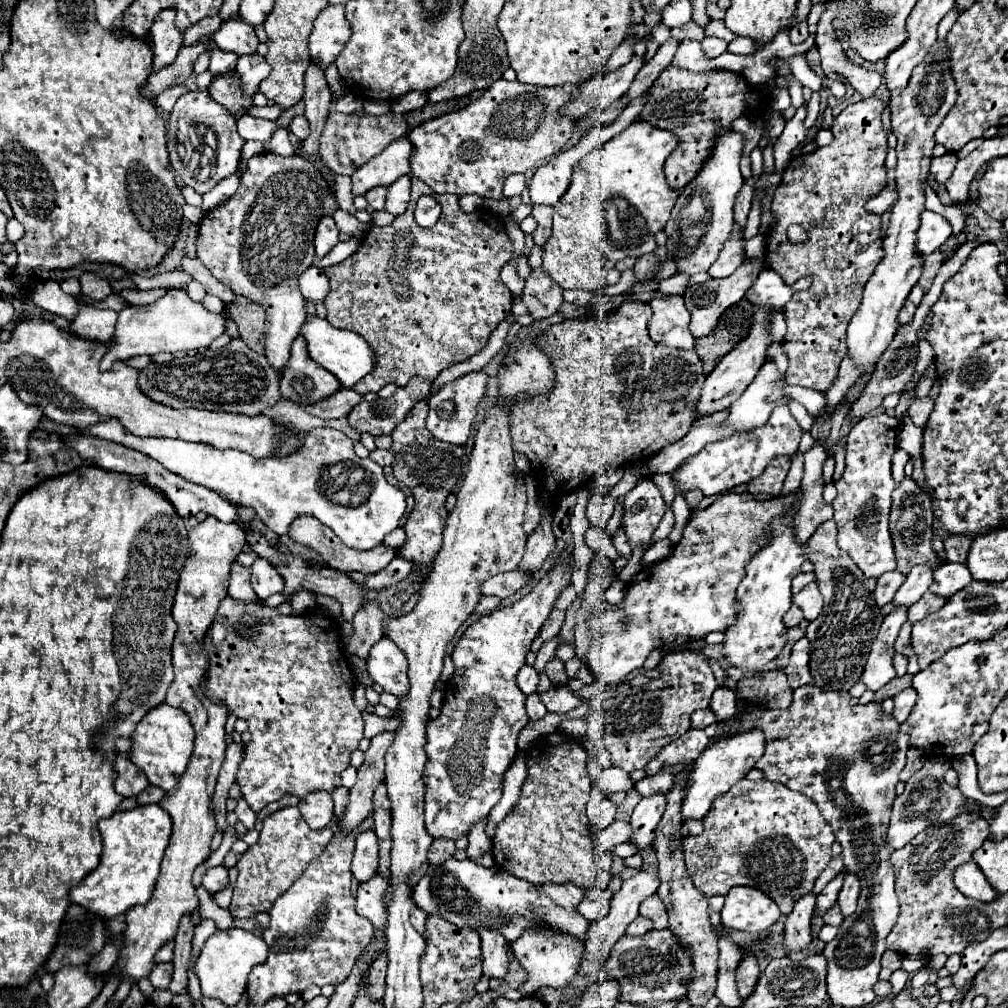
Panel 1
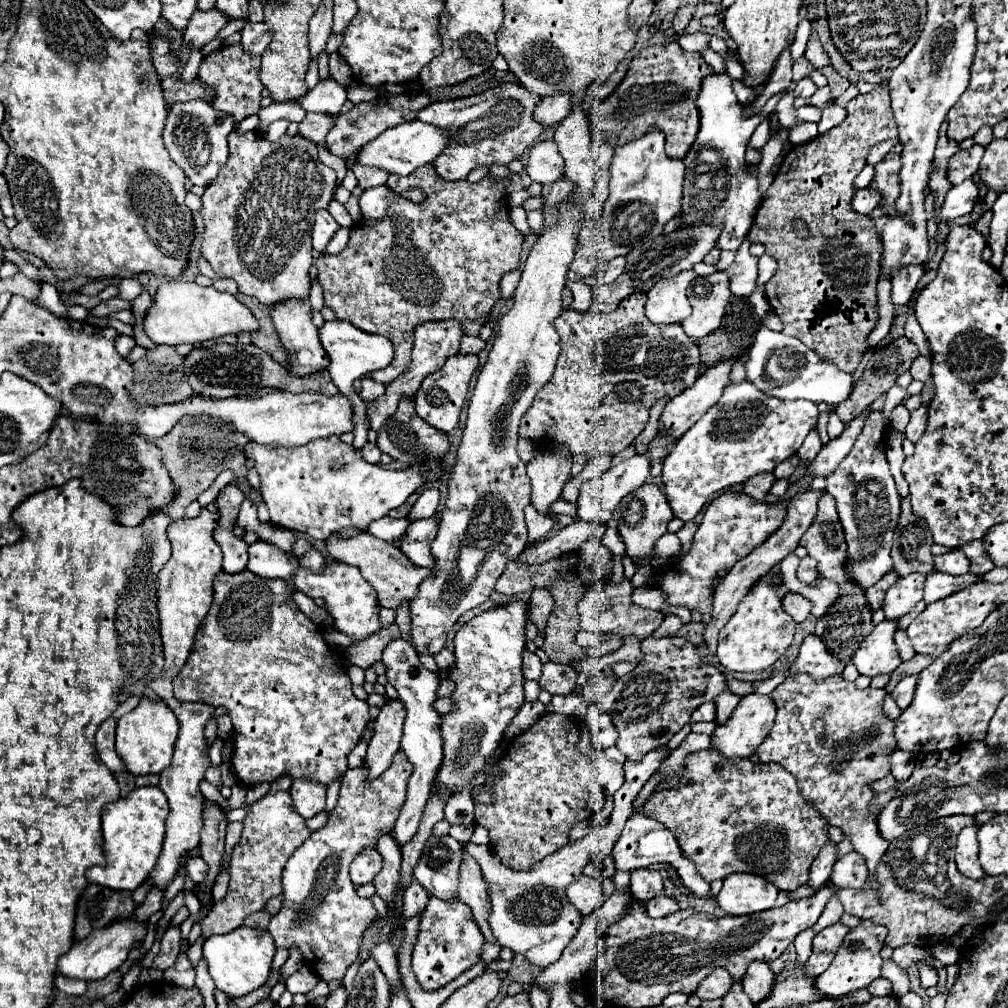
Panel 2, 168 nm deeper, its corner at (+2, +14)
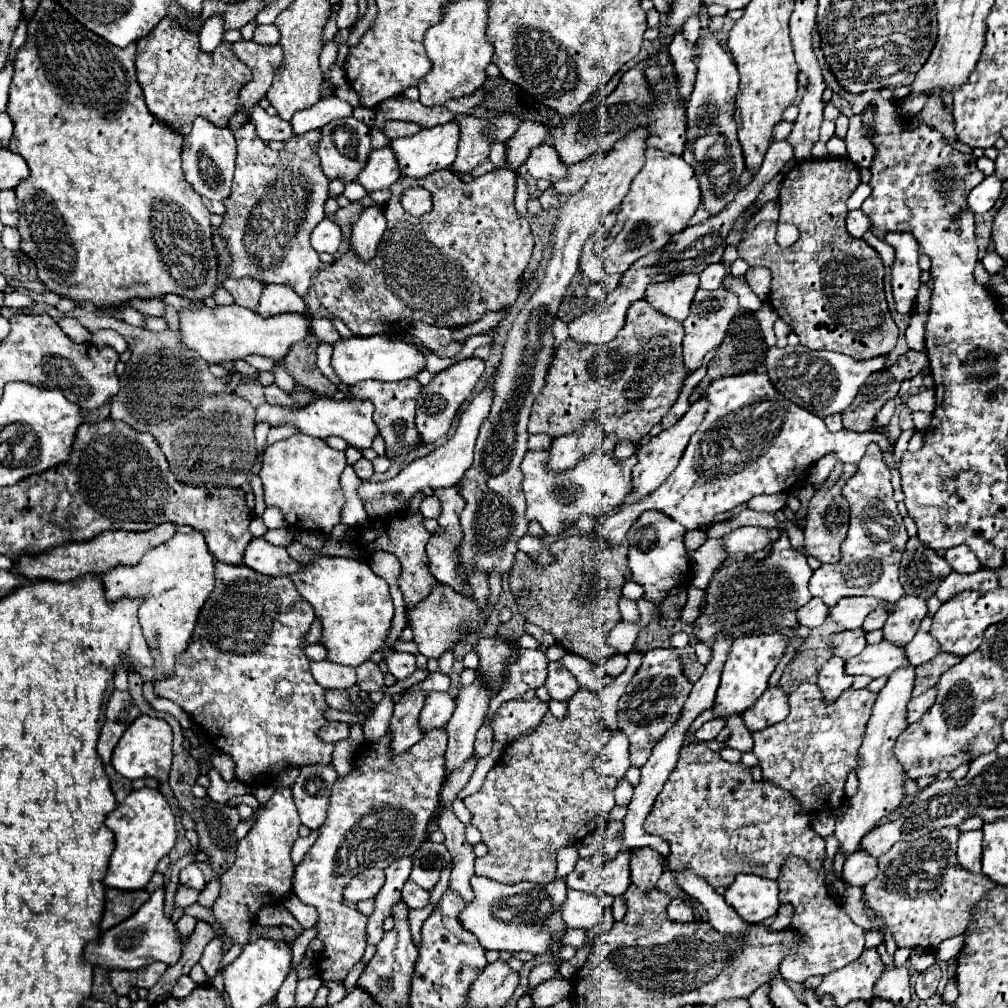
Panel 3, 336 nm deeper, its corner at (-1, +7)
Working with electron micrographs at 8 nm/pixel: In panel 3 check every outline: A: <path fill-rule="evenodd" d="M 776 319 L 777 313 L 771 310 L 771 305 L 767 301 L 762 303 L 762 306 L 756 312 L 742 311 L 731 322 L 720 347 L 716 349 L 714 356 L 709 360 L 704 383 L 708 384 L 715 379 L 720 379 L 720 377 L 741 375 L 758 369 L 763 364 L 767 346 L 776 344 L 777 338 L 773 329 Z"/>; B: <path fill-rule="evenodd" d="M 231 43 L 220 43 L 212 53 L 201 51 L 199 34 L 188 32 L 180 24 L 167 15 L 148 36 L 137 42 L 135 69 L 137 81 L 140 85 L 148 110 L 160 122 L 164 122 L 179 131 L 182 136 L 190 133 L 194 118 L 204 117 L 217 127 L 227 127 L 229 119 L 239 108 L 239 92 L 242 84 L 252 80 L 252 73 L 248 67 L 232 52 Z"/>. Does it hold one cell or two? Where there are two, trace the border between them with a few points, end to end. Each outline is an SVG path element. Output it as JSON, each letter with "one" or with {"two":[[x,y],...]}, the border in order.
{"A":{"two":[[755,312],[754,316],[760,325],[764,342],[767,345]]},"B":"one"}

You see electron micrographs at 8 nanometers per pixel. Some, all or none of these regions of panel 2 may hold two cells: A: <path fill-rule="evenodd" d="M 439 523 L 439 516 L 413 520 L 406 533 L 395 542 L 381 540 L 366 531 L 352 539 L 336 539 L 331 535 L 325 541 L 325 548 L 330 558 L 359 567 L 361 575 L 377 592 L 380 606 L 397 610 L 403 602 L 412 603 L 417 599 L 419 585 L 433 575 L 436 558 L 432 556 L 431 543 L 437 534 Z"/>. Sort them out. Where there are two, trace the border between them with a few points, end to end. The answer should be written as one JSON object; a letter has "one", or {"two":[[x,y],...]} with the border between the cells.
{"A":{"two":[[395,542],[416,565],[431,569]]}}

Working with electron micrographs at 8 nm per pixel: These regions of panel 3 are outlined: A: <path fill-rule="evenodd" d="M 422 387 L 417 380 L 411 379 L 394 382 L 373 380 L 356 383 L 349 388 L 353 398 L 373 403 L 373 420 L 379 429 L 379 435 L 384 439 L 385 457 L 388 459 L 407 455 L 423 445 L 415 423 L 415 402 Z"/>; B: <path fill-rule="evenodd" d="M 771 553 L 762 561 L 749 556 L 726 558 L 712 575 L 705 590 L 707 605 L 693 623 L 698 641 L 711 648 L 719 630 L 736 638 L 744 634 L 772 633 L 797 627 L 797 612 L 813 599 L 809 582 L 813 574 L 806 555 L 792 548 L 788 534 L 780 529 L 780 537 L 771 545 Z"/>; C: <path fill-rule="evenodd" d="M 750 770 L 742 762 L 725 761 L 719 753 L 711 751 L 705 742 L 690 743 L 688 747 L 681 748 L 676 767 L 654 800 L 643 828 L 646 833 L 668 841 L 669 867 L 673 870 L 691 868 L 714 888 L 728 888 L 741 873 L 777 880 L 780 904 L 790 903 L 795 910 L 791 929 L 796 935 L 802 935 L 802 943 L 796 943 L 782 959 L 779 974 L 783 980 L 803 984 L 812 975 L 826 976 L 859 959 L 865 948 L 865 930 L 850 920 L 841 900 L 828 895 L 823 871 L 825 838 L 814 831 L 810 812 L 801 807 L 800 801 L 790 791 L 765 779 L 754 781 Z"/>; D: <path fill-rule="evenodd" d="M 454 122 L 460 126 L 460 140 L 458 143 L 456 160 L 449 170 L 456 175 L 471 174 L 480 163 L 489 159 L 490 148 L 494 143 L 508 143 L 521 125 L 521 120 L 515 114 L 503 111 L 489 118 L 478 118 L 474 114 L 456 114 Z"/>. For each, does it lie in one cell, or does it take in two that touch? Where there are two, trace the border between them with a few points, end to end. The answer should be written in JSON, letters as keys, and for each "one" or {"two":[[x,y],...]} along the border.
{"A":"one","B":"one","C":{"two":[[822,868],[811,868],[801,858],[791,857],[783,864],[777,879]]},"D":"one"}

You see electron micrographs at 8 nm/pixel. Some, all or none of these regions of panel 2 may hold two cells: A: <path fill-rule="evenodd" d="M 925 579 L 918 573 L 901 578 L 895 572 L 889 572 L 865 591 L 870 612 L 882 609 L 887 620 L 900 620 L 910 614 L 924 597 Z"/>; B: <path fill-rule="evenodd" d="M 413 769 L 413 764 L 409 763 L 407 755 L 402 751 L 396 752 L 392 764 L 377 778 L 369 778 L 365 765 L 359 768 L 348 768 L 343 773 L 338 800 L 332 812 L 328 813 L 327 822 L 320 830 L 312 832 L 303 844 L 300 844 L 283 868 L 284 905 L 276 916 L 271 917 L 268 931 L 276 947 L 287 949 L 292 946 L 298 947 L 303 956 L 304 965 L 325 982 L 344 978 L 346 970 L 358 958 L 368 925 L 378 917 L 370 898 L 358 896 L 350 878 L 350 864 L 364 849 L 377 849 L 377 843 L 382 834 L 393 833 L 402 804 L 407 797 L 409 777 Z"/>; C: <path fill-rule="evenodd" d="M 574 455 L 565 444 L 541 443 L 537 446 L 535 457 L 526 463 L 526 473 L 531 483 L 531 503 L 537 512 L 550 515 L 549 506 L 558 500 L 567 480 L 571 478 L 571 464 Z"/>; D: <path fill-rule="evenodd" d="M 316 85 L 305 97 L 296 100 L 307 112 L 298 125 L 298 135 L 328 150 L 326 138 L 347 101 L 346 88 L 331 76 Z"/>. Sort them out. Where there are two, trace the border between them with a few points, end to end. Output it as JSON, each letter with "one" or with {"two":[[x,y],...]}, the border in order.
{"A":{"two":[[899,576],[886,590],[881,605],[882,608]]},"B":"one","C":"one","D":{"two":[[307,112],[328,112],[335,115]]}}

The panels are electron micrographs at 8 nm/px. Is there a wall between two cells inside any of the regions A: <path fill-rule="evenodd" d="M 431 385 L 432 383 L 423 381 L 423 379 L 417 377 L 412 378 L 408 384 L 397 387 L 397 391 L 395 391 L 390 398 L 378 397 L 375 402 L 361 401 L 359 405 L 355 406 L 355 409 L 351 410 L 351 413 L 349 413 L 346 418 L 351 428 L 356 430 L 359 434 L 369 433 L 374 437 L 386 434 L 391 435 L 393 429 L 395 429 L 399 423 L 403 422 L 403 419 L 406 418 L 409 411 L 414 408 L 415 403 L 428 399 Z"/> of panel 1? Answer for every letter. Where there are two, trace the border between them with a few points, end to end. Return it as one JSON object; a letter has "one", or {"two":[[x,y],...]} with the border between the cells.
{"A":"one"}

